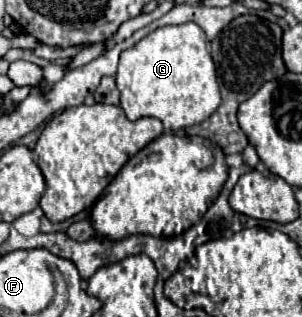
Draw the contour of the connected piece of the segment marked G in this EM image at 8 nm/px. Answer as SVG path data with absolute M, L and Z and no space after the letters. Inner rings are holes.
M193 22L157 28L133 48L123 50L115 80L127 118L159 118L165 132L201 124L221 104L216 68L207 50L205 32Z

